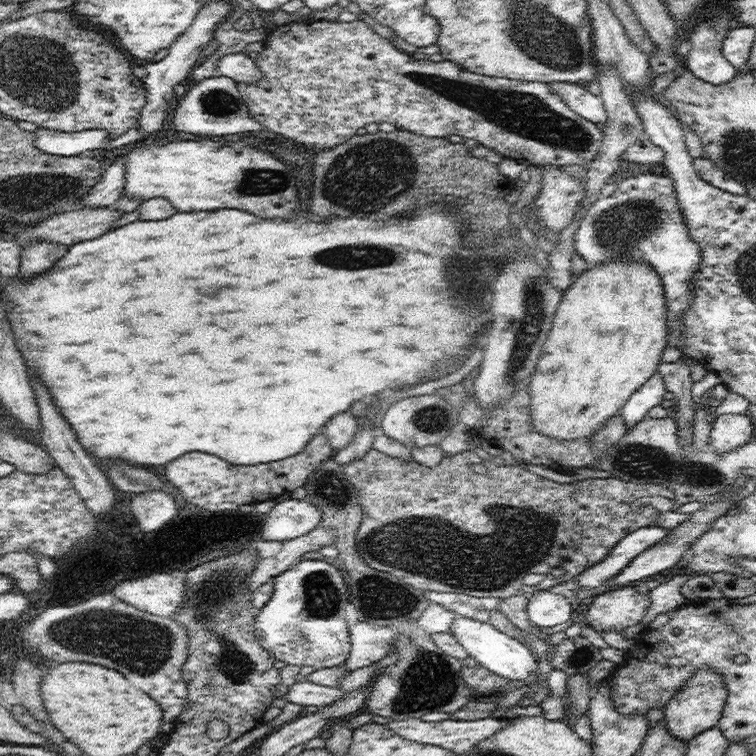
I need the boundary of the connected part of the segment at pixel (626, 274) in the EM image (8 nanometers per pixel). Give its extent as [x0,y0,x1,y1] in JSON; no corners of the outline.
[527,259,668,440]

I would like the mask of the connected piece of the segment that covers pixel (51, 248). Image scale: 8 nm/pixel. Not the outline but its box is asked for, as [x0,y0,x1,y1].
[18,241,66,278]

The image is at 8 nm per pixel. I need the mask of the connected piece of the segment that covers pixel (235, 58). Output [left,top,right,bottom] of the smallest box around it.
[217,52,261,84]

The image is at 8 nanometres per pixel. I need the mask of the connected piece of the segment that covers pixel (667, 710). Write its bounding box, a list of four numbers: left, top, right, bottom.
[663,667,728,742]

